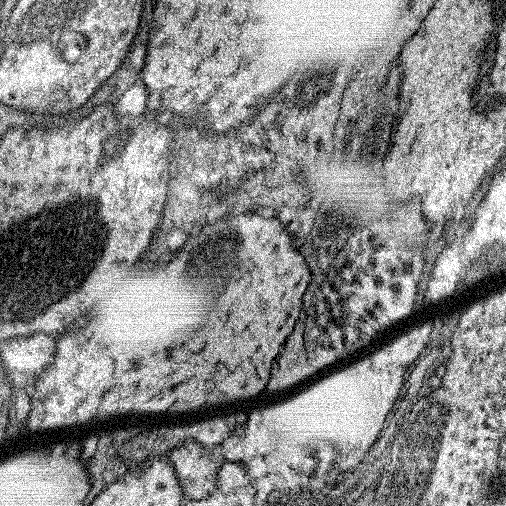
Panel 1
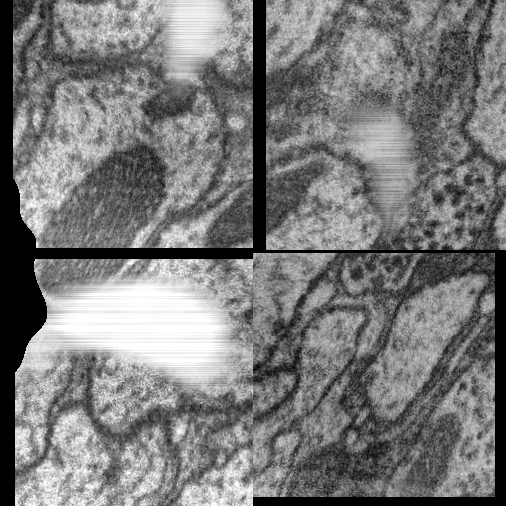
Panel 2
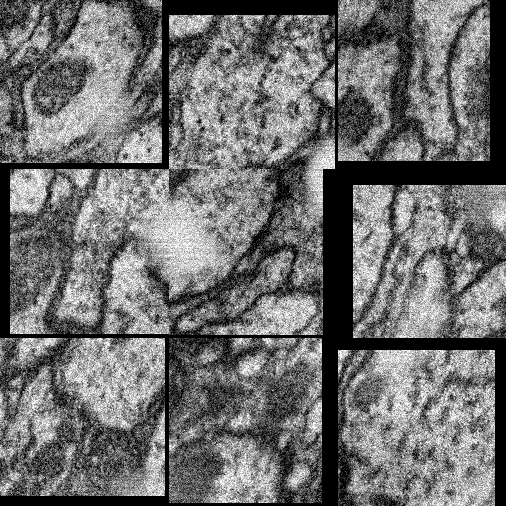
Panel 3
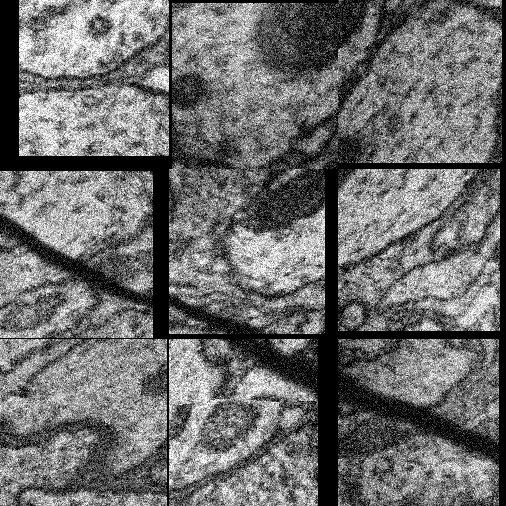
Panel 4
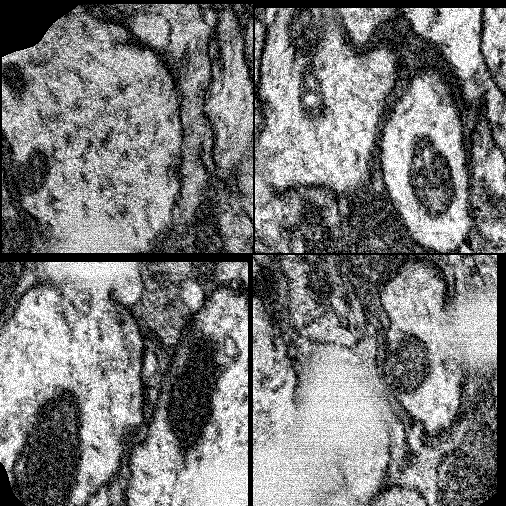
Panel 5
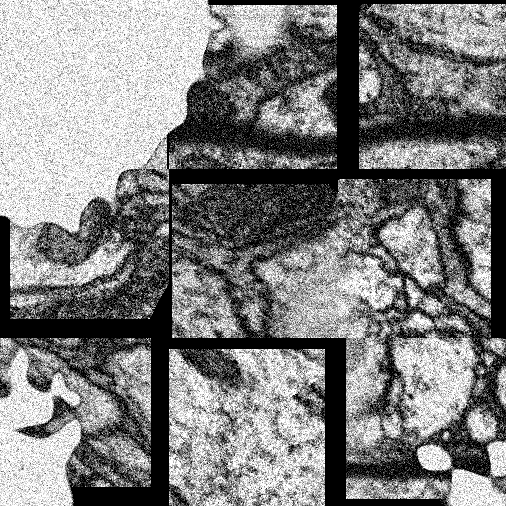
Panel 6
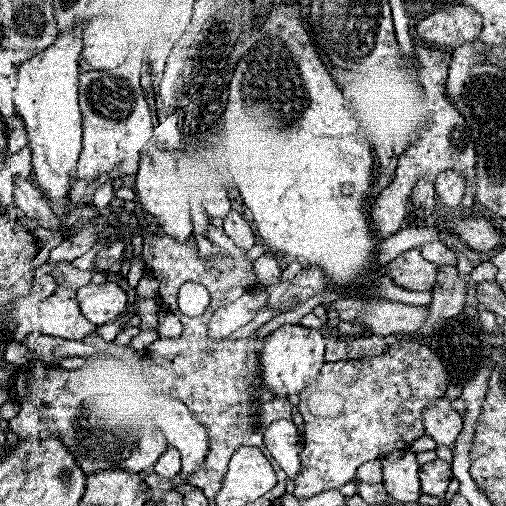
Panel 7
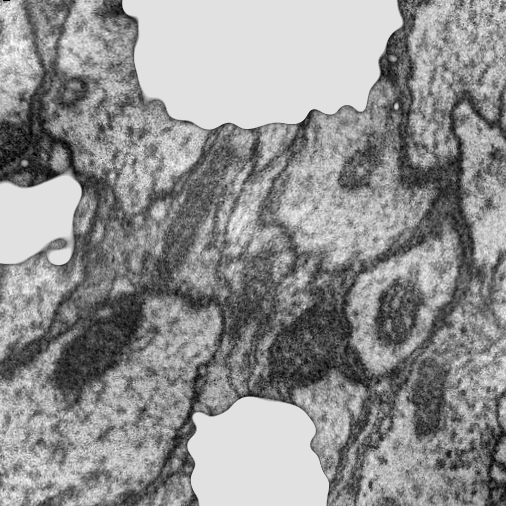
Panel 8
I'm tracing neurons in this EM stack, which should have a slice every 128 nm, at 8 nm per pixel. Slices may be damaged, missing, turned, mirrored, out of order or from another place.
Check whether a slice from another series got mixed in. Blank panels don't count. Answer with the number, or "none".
7

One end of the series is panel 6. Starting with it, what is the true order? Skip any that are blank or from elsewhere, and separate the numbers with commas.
6, 3, 5, 8, 4, 1, 2

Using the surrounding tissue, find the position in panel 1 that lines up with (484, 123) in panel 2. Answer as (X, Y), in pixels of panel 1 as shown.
(424, 143)

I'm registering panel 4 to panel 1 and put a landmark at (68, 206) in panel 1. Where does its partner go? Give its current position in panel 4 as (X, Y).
(229, 52)

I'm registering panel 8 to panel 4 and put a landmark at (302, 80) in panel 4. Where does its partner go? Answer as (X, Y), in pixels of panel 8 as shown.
(33, 277)

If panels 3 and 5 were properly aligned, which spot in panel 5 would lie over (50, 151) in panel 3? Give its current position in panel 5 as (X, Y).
(447, 440)

